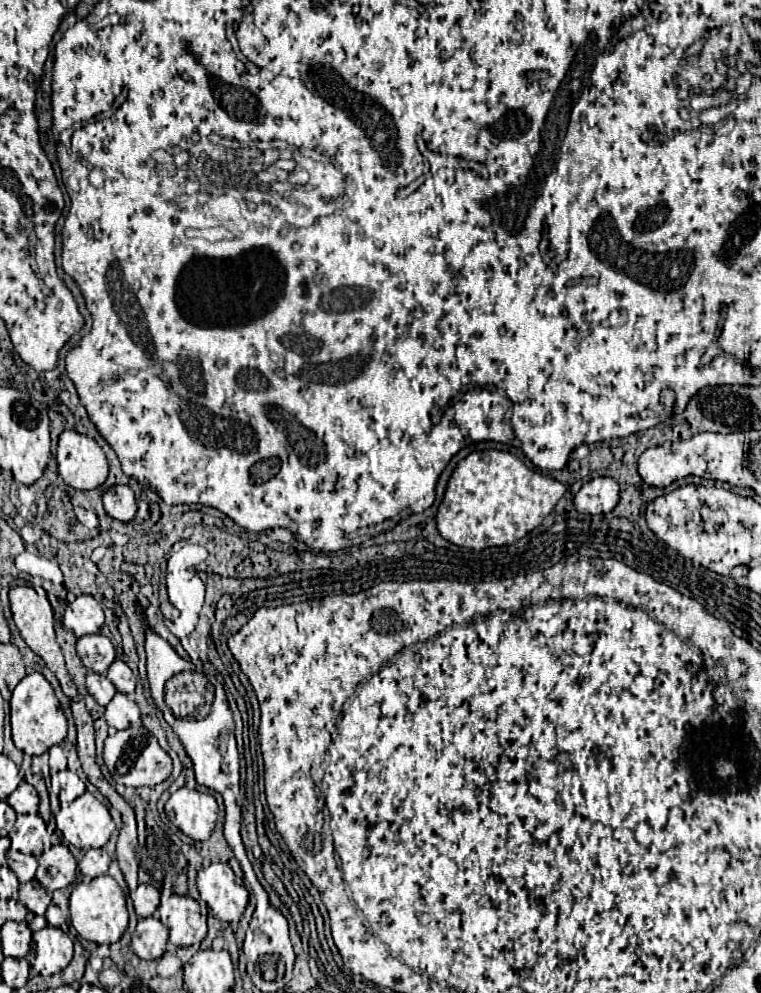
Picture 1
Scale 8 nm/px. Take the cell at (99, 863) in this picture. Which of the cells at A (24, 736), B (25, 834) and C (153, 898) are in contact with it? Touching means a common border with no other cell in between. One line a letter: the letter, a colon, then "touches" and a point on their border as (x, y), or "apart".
A: apart
B: apart
C: apart

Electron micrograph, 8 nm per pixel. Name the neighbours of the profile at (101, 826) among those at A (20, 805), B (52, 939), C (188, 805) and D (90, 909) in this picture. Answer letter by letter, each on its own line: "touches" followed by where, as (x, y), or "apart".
A: apart
B: apart
C: apart
D: apart

